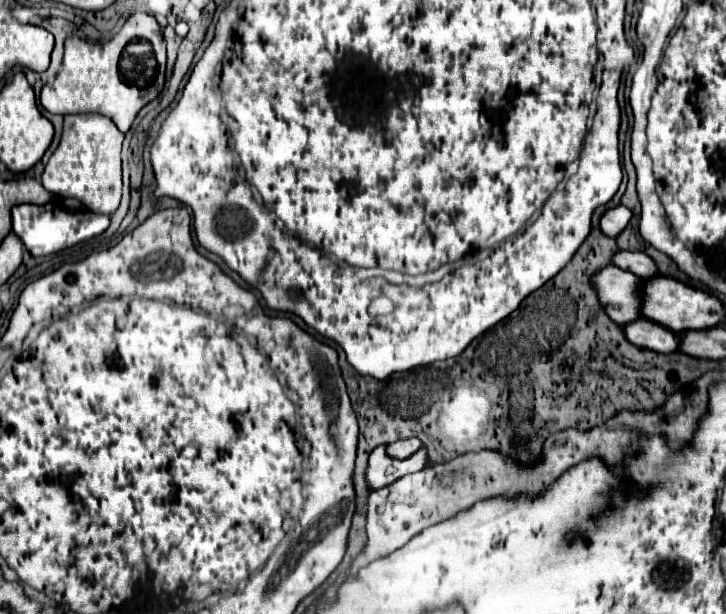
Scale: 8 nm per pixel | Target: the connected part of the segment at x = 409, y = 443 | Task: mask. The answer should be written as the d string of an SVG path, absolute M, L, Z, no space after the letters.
M406 438L406 440L398 440L388 444L388 454L394 458L408 458L410 454L418 452L422 448L422 442L418 438Z

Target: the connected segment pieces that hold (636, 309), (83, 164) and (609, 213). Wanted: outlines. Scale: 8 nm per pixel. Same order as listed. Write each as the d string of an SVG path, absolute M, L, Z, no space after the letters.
M606 266L594 274L594 290L598 290L598 300L606 306L606 314L618 324L632 322L640 318L640 278L616 266Z
M102 114L64 116L62 140L42 174L44 188L60 198L78 198L96 214L112 214L122 196L122 140L124 134Z
M616 206L616 208L610 208L602 214L600 218L600 230L610 236L610 238L616 238L624 228L626 224L630 222L632 218L632 212L626 208L626 206Z

